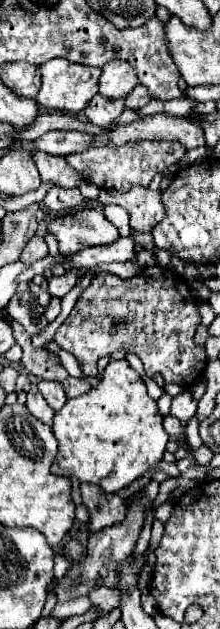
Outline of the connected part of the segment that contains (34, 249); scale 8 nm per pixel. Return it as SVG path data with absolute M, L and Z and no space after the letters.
M34 236L34 238L26 244L20 260L22 260L22 262L36 262L36 260L44 258L46 254L48 254L48 246L46 246L44 238L42 238L42 236Z

